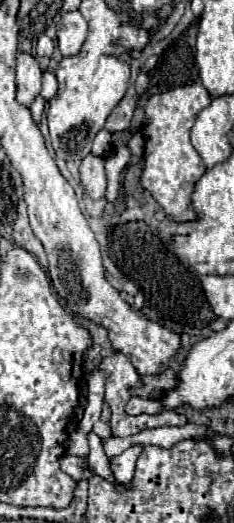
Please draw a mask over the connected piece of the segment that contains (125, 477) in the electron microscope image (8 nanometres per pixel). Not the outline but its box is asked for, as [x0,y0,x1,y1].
[111,444,143,488]

